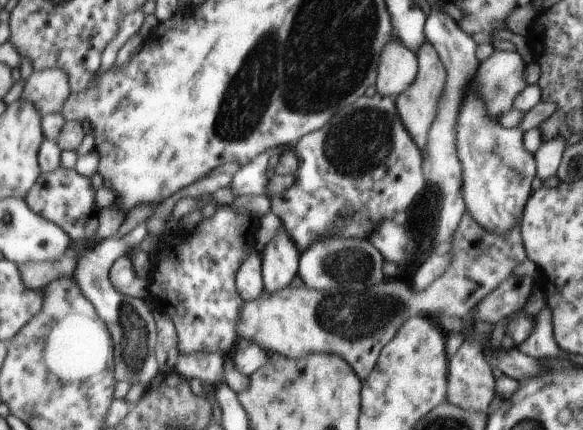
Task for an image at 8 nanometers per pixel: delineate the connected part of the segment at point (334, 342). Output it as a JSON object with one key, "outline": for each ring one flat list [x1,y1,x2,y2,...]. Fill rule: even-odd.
{"outline":[[467,209,463,211,449,242,451,263,425,291,415,291,401,281,379,283,371,287,371,291,369,288,317,291,307,286,285,287,273,293,262,291,259,298,242,303,238,320,239,339,251,341,265,351,277,351,279,355,287,357,303,357,311,353,339,355,341,359,347,359,347,364,363,380,369,377,377,355,407,317,435,317,435,313,463,317,481,297,511,276,512,270,526,259,519,222,505,235,491,235,467,213]]}

